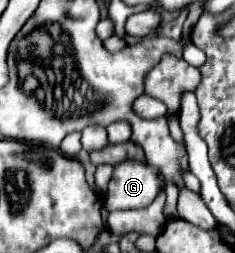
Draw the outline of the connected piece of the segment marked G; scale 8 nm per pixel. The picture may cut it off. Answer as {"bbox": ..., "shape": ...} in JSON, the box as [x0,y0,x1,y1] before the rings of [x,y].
{"bbox":[105,162,161,210],"shape":[[[121,162],[113,170],[105,210],[131,210],[147,208],[159,194],[161,180],[155,168],[141,162]]]}

